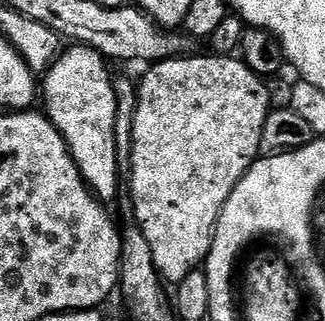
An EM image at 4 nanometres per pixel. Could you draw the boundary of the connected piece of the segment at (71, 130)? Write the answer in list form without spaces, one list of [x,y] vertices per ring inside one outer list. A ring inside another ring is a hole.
[[[81,45],[67,46],[62,56],[51,62],[50,70],[45,72],[46,107],[44,114],[52,121],[68,149],[82,180],[94,192],[95,198],[110,205],[118,195],[118,174],[120,168],[116,157],[116,93],[114,79],[107,60],[91,47]]]

